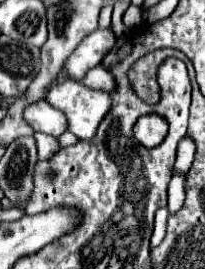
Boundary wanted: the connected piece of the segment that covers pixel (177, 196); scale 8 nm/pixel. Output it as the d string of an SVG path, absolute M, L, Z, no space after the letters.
M173 175L171 183L169 183L169 211L171 211L171 215L175 215L183 207L185 200L183 183L185 183L183 175Z

